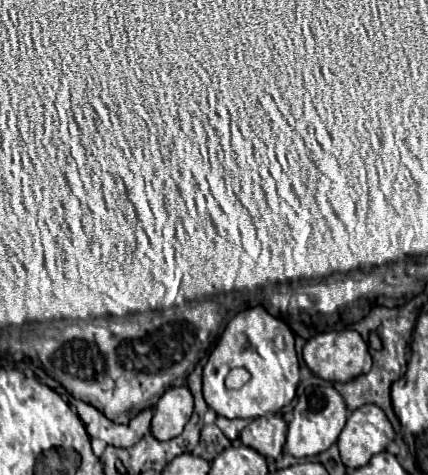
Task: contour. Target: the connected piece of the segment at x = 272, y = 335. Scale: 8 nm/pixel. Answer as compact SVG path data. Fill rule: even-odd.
M264 307L246 309L238 313L228 323L228 327L226 327L224 335L220 337L216 349L208 357L202 379L204 379L206 403L222 417L254 419L254 417L262 417L266 413L276 413L278 409L282 409L284 405L288 405L293 400L296 396L298 381L300 381L295 335L292 335L290 327L284 321L266 313ZM272 355L276 355L278 359L276 357L270 359ZM266 359L270 359L270 361L266 361ZM235 367L243 367L252 373L252 379L238 391L226 389L226 385L224 385L228 371Z

